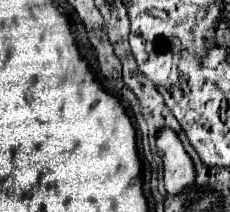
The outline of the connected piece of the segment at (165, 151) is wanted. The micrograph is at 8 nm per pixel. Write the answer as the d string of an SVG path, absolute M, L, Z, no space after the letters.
M170 128L160 130L156 148L164 160L164 184L168 194L174 196L174 194L186 192L192 184L196 184L194 164L186 154L184 146L180 144L178 136Z

